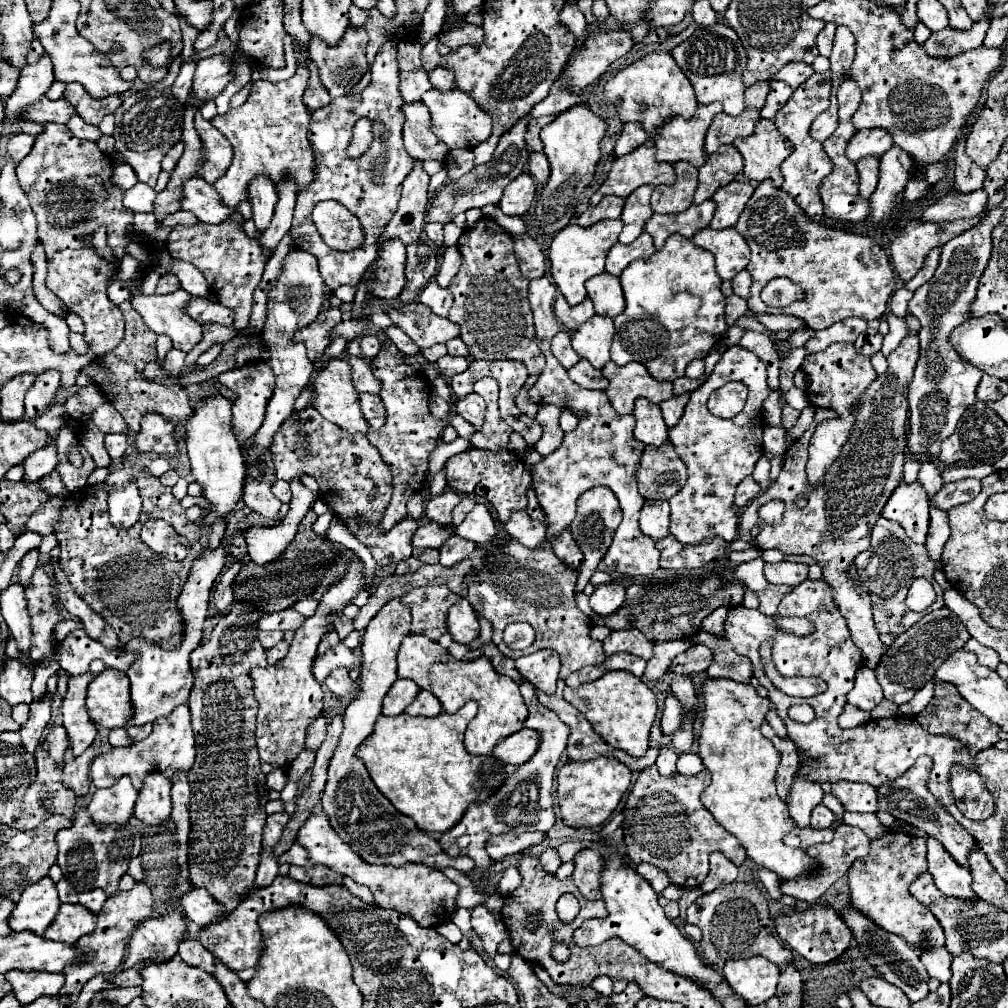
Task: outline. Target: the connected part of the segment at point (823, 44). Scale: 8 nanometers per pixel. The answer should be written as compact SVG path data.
M826 23L826 25L824 25L824 29L820 31L818 39L816 39L818 51L820 51L820 55L824 55L824 57L830 57L832 43L834 43L834 29L836 29L836 25L834 25L834 23Z

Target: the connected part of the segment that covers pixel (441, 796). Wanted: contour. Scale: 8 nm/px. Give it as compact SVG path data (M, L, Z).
M468 701L458 713L440 713L436 717L410 717L406 713L400 713L396 717L380 715L372 735L364 739L364 743L358 747L358 757L364 761L372 781L380 789L384 797L390 799L390 803L404 815L412 817L416 825L422 831L438 831L446 833L450 831L464 815L468 805L472 803L484 803L492 797L494 791L500 789L500 783L506 781L506 765L492 755L470 755L464 745L464 731L468 723L474 719L478 711L476 701Z

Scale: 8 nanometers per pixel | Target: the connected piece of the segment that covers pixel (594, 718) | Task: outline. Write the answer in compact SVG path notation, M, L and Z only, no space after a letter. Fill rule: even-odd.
M624 671L604 673L604 677L584 683L576 689L566 687L564 699L572 703L578 711L582 711L582 715L592 723L592 727L602 735L602 739L608 745L622 749L632 757L642 757L646 753L648 731L652 721L656 719L658 705L656 695L648 689L648 685L640 677Z

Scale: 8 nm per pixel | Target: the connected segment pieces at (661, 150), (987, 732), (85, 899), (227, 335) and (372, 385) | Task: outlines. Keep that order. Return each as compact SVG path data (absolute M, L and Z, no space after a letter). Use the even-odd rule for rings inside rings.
M720 103L700 105L696 109L694 119L686 121L682 117L674 117L668 123L664 123L662 131L654 137L656 161L666 163L688 161L694 167L702 167L706 161L704 137L712 119L720 111L722 111Z
M936 681L934 687L936 687L936 691L934 691L934 697L932 697L930 705L916 717L920 721L920 725L928 733L934 733L934 735L942 735L942 733L952 735L952 737L960 739L970 749L970 753L978 753L980 749L992 747L998 741L1000 727L994 725L988 717L984 717L980 711L972 709L972 705L960 697L956 685L944 683L944 681Z
M92 889L92 891L88 891L88 893L80 893L80 895L78 895L80 903L82 903L84 907L88 907L92 913L98 913L98 911L102 909L106 897L108 897L108 895L106 895L102 889Z
M204 323L204 325L202 325L202 331L204 331L202 341L186 355L186 365L188 365L188 369L192 369L192 367L196 365L196 359L198 359L210 345L214 345L214 343L226 343L226 341L230 341L230 339L236 335L234 329L222 329L222 327L216 325L216 323Z
M348 357L352 365L352 379L358 393L380 393L380 381L374 377L370 365L360 357Z

